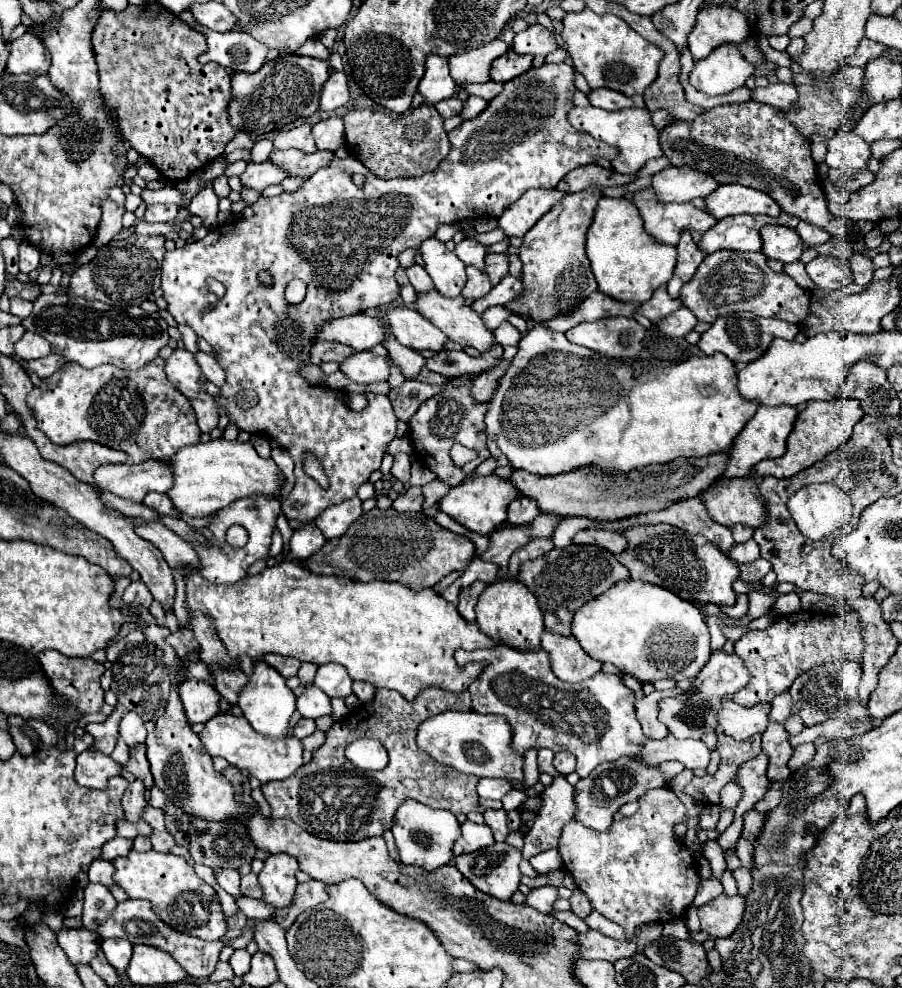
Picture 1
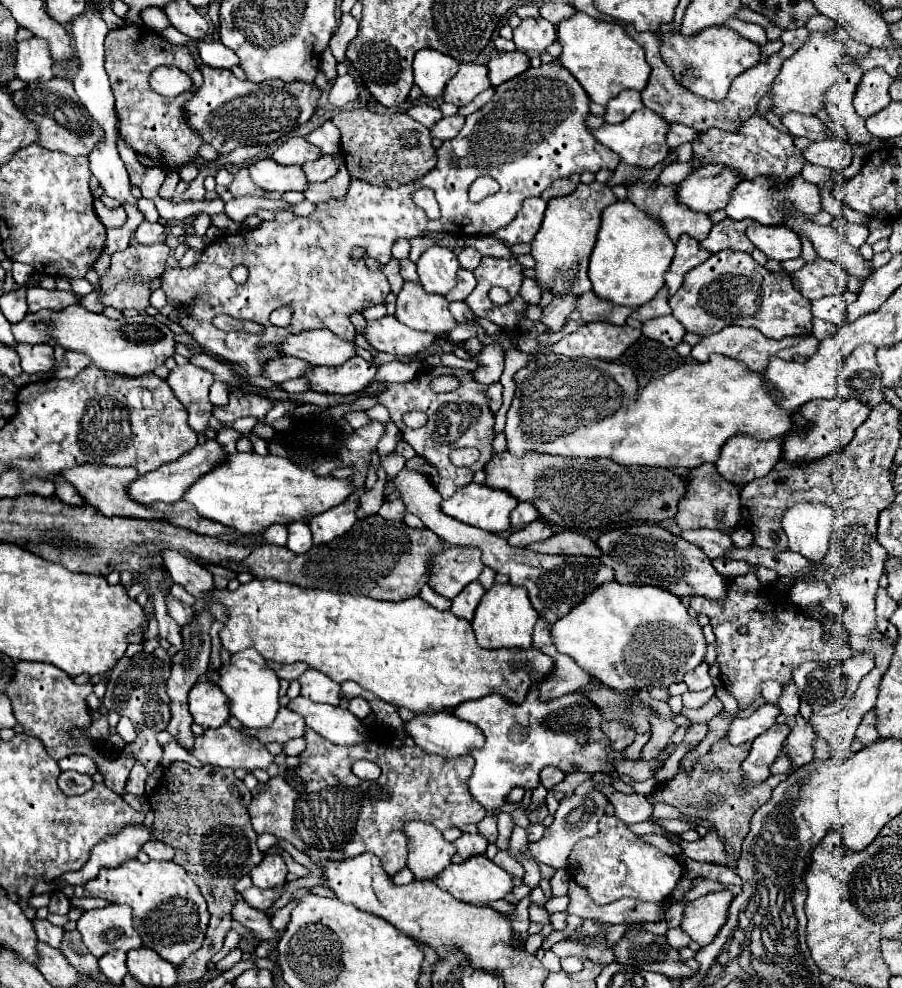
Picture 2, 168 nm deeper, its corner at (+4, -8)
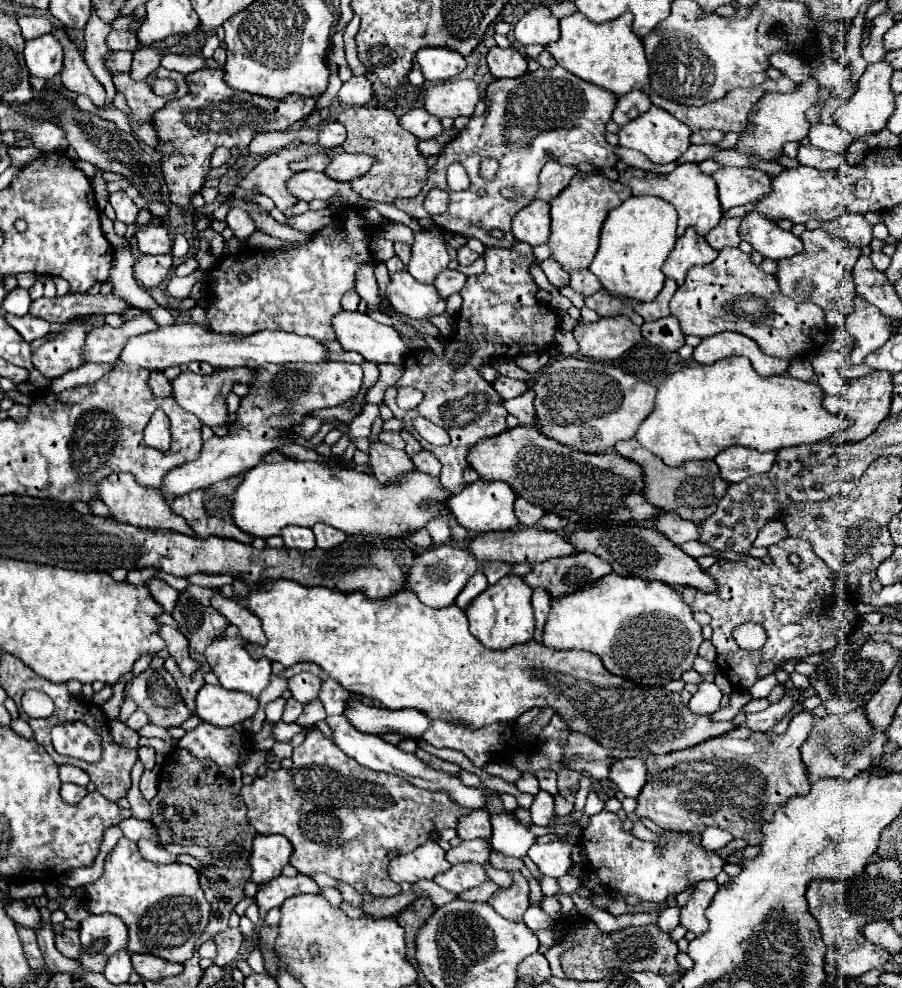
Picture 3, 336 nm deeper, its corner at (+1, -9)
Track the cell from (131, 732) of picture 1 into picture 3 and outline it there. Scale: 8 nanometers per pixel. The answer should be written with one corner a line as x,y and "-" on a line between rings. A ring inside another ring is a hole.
135,710
125,724
127,724
129,728
133,728
133,730
139,730
139,728
143,728
147,722
149,722
149,720
147,720
147,714
145,714
143,710

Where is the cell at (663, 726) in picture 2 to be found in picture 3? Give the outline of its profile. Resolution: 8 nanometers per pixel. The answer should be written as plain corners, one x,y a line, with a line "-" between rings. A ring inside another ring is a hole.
619,760
611,766
609,780
615,782
615,786
623,792
623,796
637,798
641,788
647,782
647,766
643,760

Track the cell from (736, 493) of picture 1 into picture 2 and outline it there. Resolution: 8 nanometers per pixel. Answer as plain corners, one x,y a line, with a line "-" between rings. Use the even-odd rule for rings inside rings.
704,463
696,469
688,471
686,477
686,493
678,503
678,513
674,517
680,529
720,529
730,531
740,521
740,487
728,483
718,471
714,463

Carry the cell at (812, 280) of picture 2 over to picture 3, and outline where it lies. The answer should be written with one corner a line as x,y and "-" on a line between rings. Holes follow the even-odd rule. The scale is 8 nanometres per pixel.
805,230
801,234
801,240
805,244
801,254
795,254
791,258
779,260
777,280
781,286
781,292
795,302
813,302
819,308
847,308
853,304
857,292
851,278
853,266
857,258
861,256
859,248
851,246
847,240
841,240
837,236
831,236
829,232
819,230

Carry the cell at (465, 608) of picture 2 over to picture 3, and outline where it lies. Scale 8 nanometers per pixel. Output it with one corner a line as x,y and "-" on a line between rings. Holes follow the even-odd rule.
483,572
471,576
471,580
467,582
467,586
465,586
465,588
461,590
461,594
457,596
455,604
457,604
461,610
465,610
485,588
487,588
487,578
485,578

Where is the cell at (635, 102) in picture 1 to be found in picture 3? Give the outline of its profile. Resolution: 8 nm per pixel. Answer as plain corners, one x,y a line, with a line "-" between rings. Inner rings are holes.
643,90
629,92
627,96
617,98
615,112
613,112
613,122
623,126
623,124
631,122
633,118
641,116
643,112
647,112
649,108
651,108
651,100
649,100
647,92
643,92

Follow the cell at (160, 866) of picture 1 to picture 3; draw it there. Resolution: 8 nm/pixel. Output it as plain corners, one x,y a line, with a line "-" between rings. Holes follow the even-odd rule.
121,838
115,848
105,858
103,876
87,886
87,908
91,914
111,912
123,918
129,928
129,952
155,954
167,962
185,962
193,956
195,944
201,938
205,926
209,924
209,904
199,884
199,874
187,864
153,864
141,858
137,844

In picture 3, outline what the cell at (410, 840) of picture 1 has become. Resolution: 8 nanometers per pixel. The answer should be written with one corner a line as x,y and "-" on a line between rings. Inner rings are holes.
429,840
413,852
393,858
389,864
389,876
393,882
415,884
423,878
433,880
437,874
443,874
449,868
451,864
445,860
445,850
437,842

